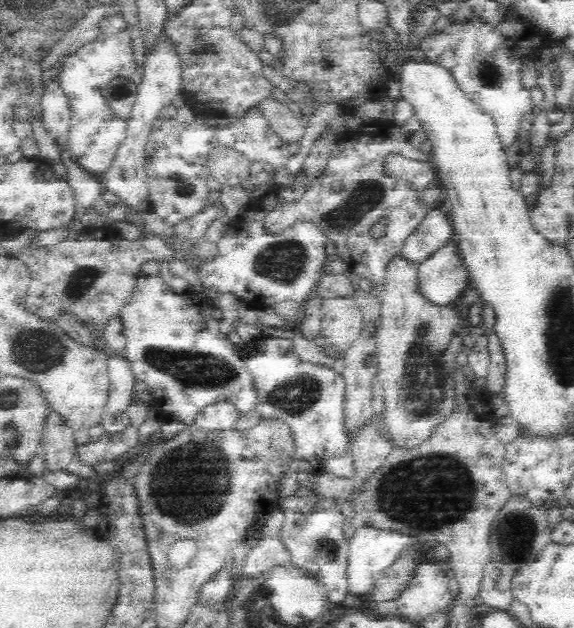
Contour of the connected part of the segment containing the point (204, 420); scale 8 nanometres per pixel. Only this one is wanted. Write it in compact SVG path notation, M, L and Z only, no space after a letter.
M218 400L210 406L204 407L195 420L195 427L204 432L212 430L226 430L233 428L240 414L229 400Z

